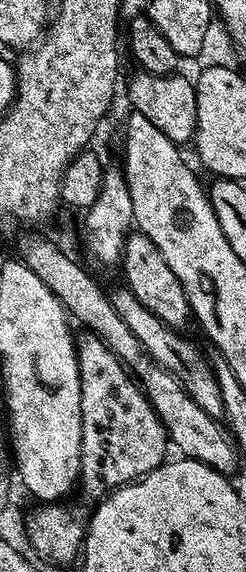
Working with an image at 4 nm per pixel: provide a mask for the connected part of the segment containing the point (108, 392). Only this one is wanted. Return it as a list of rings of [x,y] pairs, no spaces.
[[[80,339],[76,349],[76,360],[80,370],[80,412],[82,413],[82,445],[80,446],[79,486],[93,501],[109,493],[151,475],[170,452],[168,431],[162,425],[158,413],[144,396],[144,389],[130,374],[129,368],[104,345],[100,339]]]

